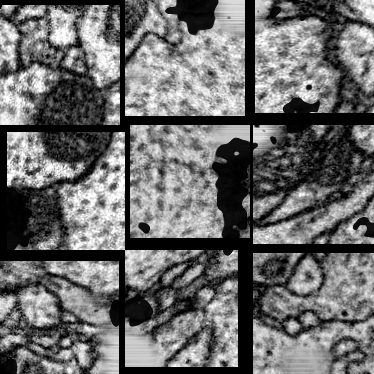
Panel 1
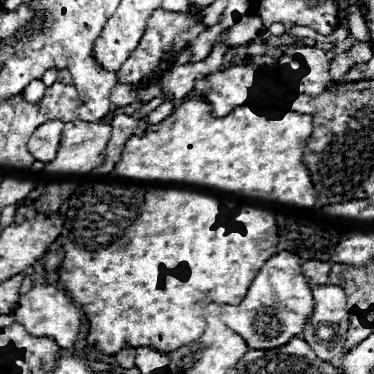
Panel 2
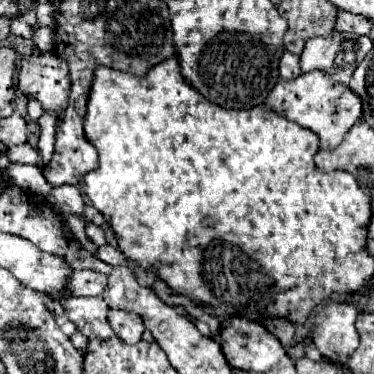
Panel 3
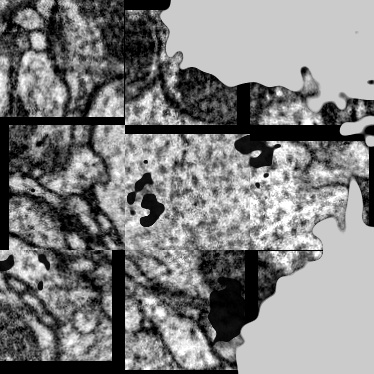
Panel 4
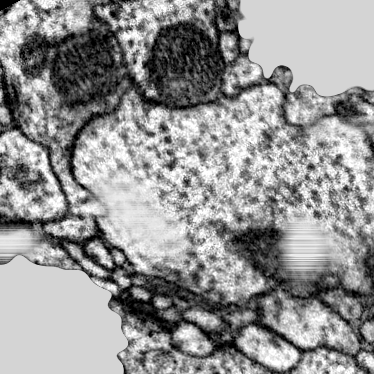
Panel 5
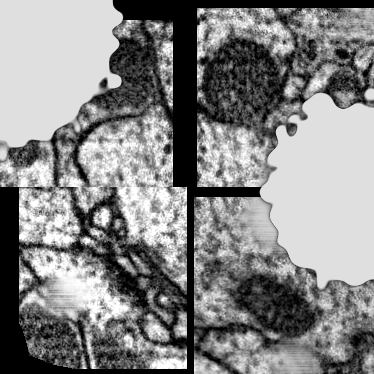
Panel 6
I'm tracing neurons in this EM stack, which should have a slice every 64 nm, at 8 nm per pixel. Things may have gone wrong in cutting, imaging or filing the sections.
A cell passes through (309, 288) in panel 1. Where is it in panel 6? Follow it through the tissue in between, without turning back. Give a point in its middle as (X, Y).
(154, 330)

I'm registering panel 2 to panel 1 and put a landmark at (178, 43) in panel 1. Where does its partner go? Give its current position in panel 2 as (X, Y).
(206, 305)

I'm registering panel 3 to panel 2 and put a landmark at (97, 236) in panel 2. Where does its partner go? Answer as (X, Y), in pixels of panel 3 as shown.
(253, 278)

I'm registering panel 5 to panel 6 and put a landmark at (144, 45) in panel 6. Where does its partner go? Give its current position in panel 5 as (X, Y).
(104, 35)

